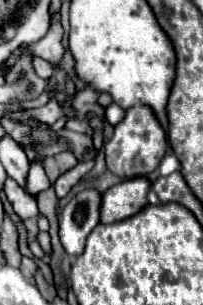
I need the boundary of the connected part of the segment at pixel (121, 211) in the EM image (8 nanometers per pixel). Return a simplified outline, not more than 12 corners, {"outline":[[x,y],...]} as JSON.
{"outline":[[148,178],[124,180],[102,194],[100,220],[112,224],[148,206]]}

